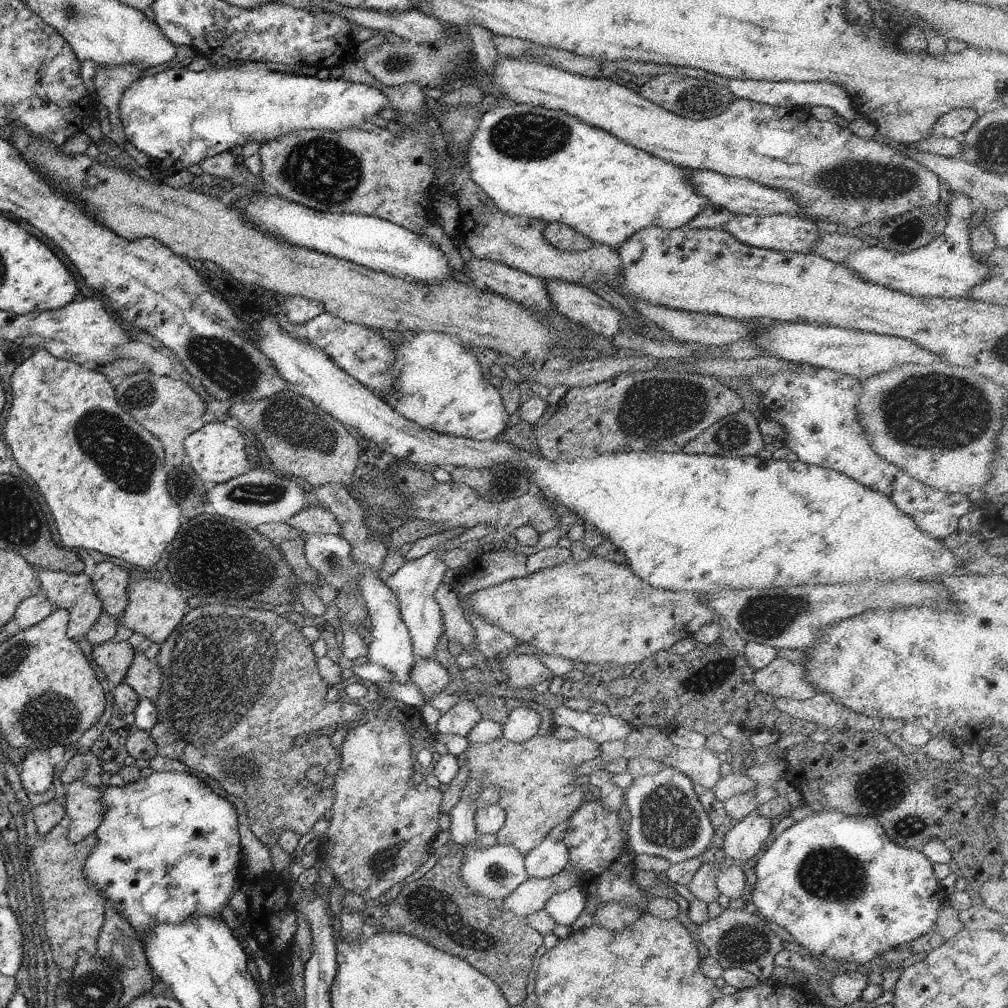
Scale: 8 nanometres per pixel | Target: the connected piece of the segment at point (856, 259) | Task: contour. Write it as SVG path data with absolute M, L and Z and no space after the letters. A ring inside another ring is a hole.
M954 192L955 198L947 204L949 213L946 228L942 235L932 242L911 250L910 252L891 251L880 246L868 247L852 253L842 262L848 268L856 271L863 279L884 285L894 290L907 292L912 296L942 297L959 299L982 282L988 280L988 265L977 259L970 249L971 198L965 194Z

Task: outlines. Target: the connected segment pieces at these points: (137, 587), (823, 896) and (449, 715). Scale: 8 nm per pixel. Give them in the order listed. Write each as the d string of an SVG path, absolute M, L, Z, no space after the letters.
M145 578L130 581L127 586L130 601L119 617L119 624L135 632L137 636L143 635L157 645L162 645L186 616L186 600L180 596L180 592L182 590L176 590L172 584L168 586L168 583L160 579Z
M843 812L814 813L813 816L798 821L773 842L766 854L758 860L755 868L757 880L751 891L751 899L758 913L768 921L775 922L790 932L795 940L803 948L809 950L815 958L828 956L832 960L840 961L843 966L848 968L863 966L866 962L882 956L884 952L900 947L905 942L912 942L912 940L930 932L934 928L941 913L941 907L945 903L945 898L940 894L938 888L939 880L934 875L932 863L920 849L892 843L883 834L882 827L876 820L850 820L850 816Z
M460 700L438 720L437 733L467 737L481 722L481 713L470 700Z

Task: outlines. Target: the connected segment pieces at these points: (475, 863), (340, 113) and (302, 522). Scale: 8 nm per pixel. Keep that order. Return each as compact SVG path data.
M499 843L492 847L478 847L477 850L470 850L468 855L463 856L461 868L462 880L472 892L500 902L504 902L529 879L525 870L524 856L514 846Z
M248 61L230 68L210 66L204 72L170 68L138 78L132 85L127 85L118 110L121 110L121 123L127 141L150 156L159 176L173 176L182 170L197 169L201 159L227 152L234 146L244 147L254 140L262 144L272 138L307 129L338 131L360 128L388 104L388 96L376 86L336 78L320 80L318 77L285 74L270 70L266 63Z
M320 504L306 507L288 520L288 525L308 534L336 535L340 537L342 524L335 514Z

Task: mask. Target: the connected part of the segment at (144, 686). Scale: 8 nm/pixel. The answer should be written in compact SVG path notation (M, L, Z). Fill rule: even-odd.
M137 648L124 682L136 691L140 700L147 699L156 704L162 685L161 677L162 672L156 660L149 660L142 650Z

